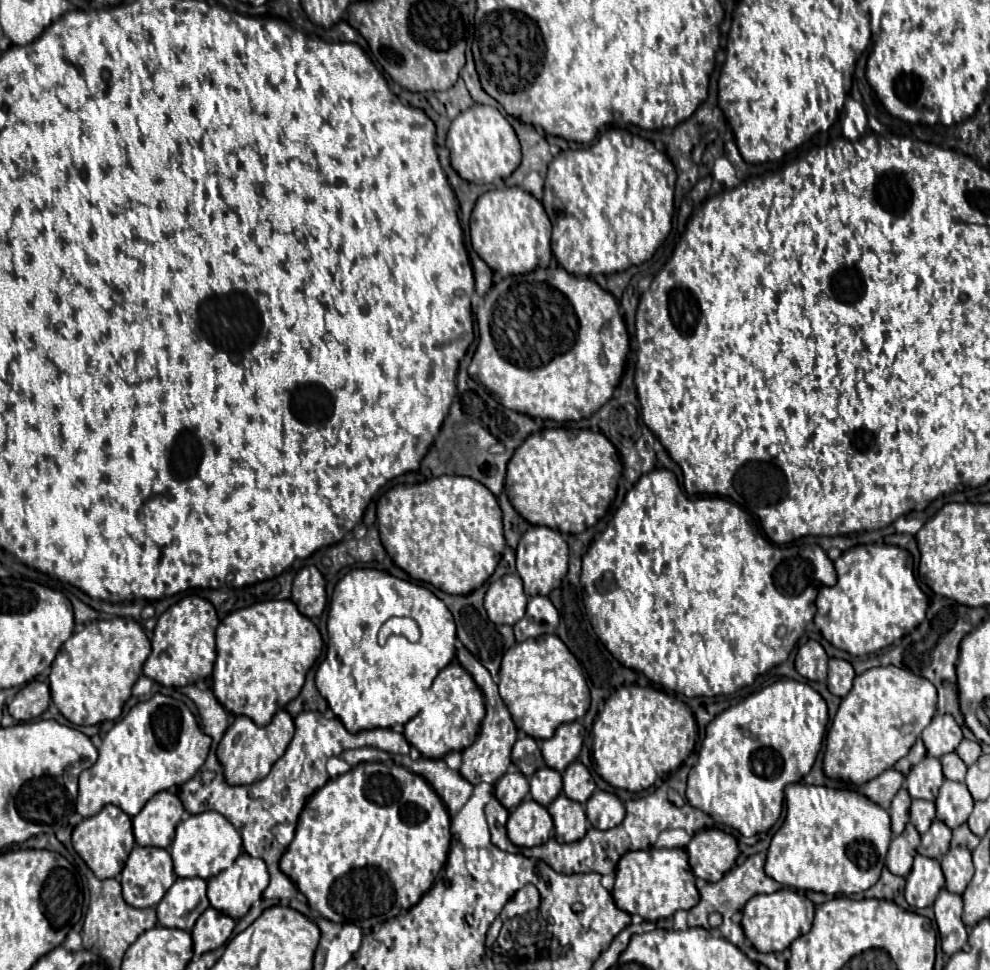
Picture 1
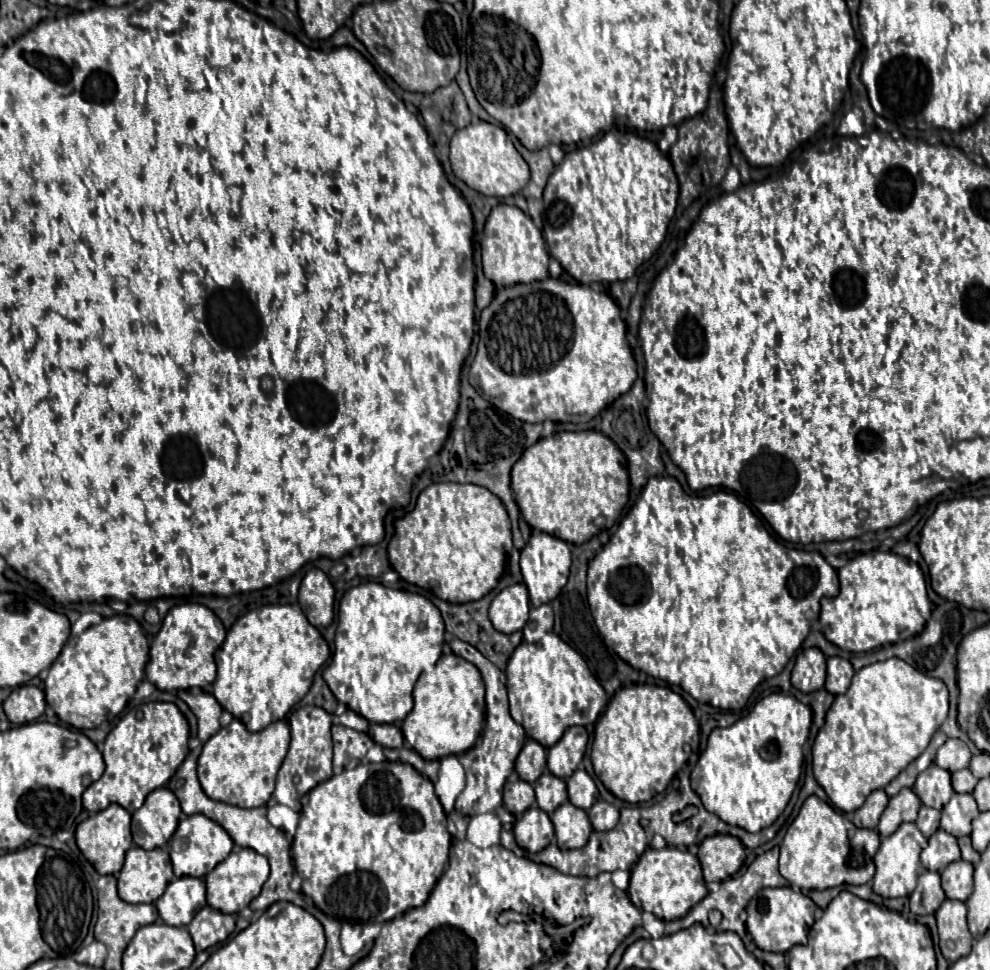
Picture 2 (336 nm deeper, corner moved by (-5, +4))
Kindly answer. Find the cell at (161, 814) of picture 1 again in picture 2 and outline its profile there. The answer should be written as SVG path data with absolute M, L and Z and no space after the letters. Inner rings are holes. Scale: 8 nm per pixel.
M168 788L150 792L142 808L132 814L134 844L144 850L166 846L178 826L180 814L180 802Z

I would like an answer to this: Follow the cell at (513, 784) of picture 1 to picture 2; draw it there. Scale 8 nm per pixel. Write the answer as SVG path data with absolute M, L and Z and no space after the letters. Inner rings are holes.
M518 780L514 784L508 782L504 786L504 804L506 804L506 810L510 814L526 812L534 802L536 802L536 798L534 798L532 784L528 784L524 780Z

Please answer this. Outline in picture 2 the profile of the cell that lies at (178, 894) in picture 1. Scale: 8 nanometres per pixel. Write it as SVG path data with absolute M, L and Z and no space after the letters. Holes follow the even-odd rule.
M182 876L182 878L172 880L168 884L166 892L162 894L162 898L156 900L156 908L158 908L160 918L170 926L188 926L192 916L204 906L206 906L206 884L204 884L204 880L192 878L192 876Z

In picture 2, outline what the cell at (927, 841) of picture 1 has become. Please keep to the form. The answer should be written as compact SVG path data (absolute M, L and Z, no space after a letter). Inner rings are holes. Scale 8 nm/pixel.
M942 828L928 838L928 846L922 850L922 864L930 872L942 872L950 862L960 860L960 848L952 834Z

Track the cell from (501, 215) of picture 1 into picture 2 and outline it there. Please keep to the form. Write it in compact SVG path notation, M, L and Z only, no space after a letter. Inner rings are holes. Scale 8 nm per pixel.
M498 204L492 208L482 240L482 266L484 276L492 280L496 288L512 286L512 284L530 284L532 280L548 278L548 250L542 238L542 232L534 226L534 222L516 206Z

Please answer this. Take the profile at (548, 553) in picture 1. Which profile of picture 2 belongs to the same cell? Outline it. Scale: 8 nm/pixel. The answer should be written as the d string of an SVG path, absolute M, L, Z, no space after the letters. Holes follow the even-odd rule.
M540 530L532 532L532 538L528 540L528 544L524 546L522 556L520 556L522 578L524 578L524 584L530 592L530 604L532 606L548 604L550 600L554 600L560 594L560 590L566 586L571 563L570 547L564 540L550 536L550 534L544 534Z

